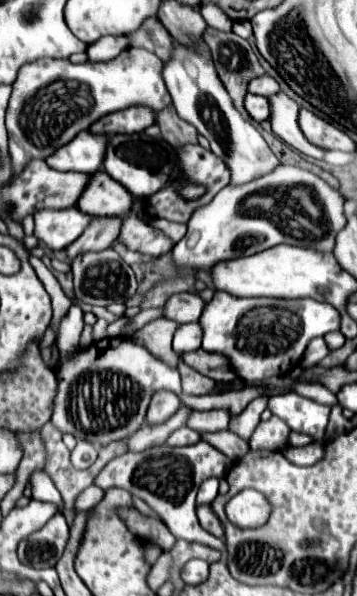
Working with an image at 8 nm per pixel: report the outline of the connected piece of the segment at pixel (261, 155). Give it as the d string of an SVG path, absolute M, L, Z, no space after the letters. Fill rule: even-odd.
M172 37L172 45L172 55L162 69L162 77L166 81L168 93L172 95L172 103L178 115L184 121L192 123L198 133L202 133L210 141L212 153L228 165L232 175L230 185L248 183L252 179L258 179L260 175L274 171L274 167L280 165L280 159L272 153L260 131L234 107L232 97L216 75L212 53L208 51L204 37L192 37L192 45L182 45Z

